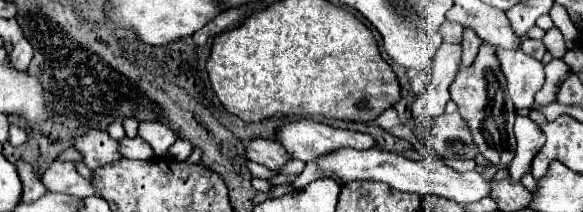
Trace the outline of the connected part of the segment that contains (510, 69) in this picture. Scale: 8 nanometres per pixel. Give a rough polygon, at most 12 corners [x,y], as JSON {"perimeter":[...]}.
{"perimeter":[[497,49],[515,107],[533,109],[545,83],[543,65]]}

